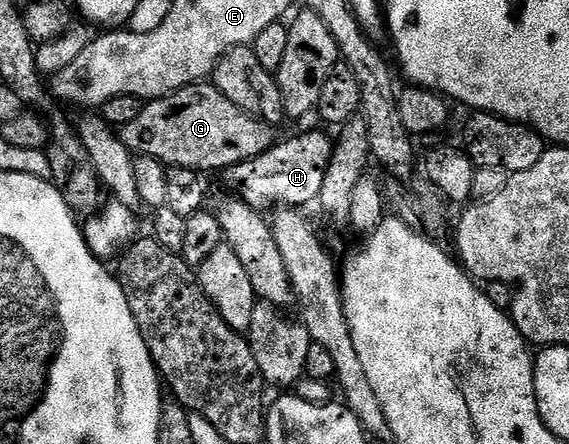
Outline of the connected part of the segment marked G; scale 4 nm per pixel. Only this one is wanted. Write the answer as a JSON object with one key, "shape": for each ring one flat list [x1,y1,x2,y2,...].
{"shape":[[200,82,171,92,159,100,144,103,137,118,133,118,133,122,121,129,121,139,124,146,135,156,152,156,168,166,196,168,198,172,207,174,210,173,210,168,222,170,243,160,251,160,262,152,268,152,277,140,277,136,271,132,274,131,262,120,233,106,233,102,229,102,229,98,225,98,225,94,221,94,221,90,217,90,214,83]]}

